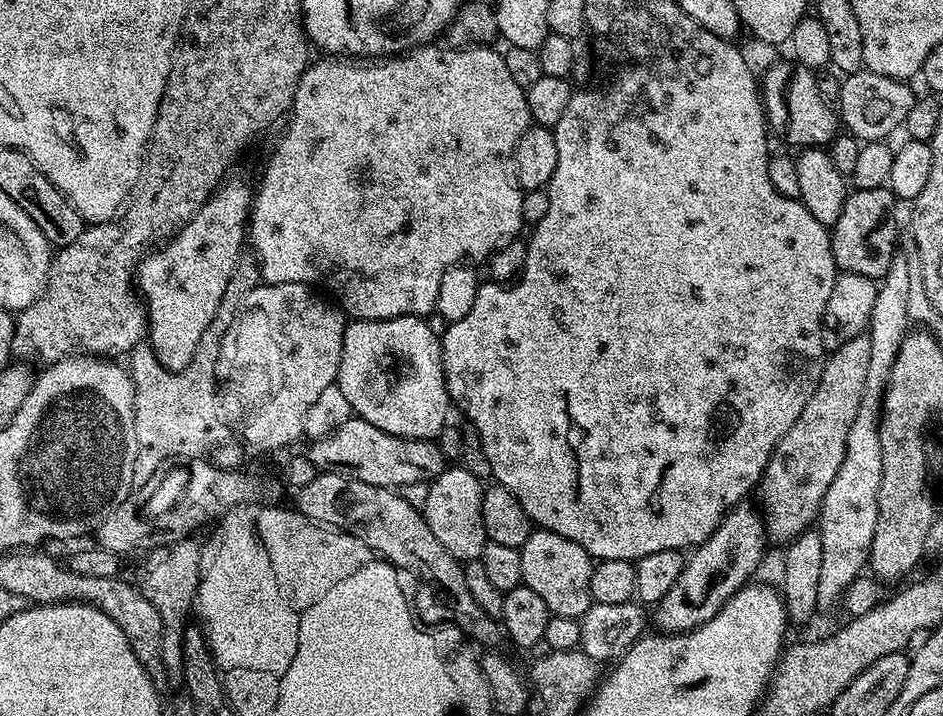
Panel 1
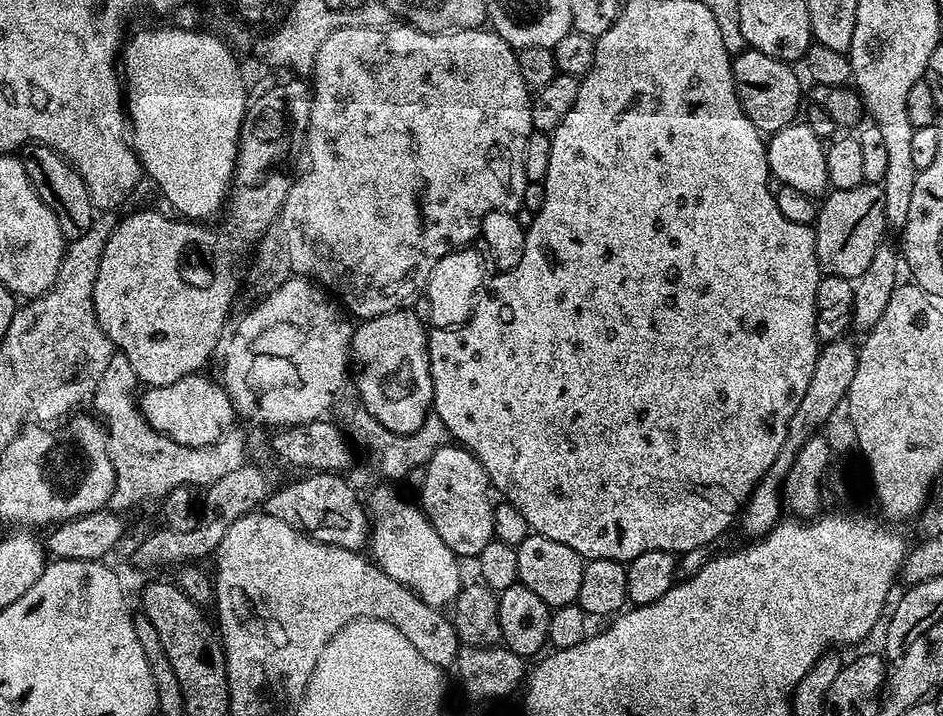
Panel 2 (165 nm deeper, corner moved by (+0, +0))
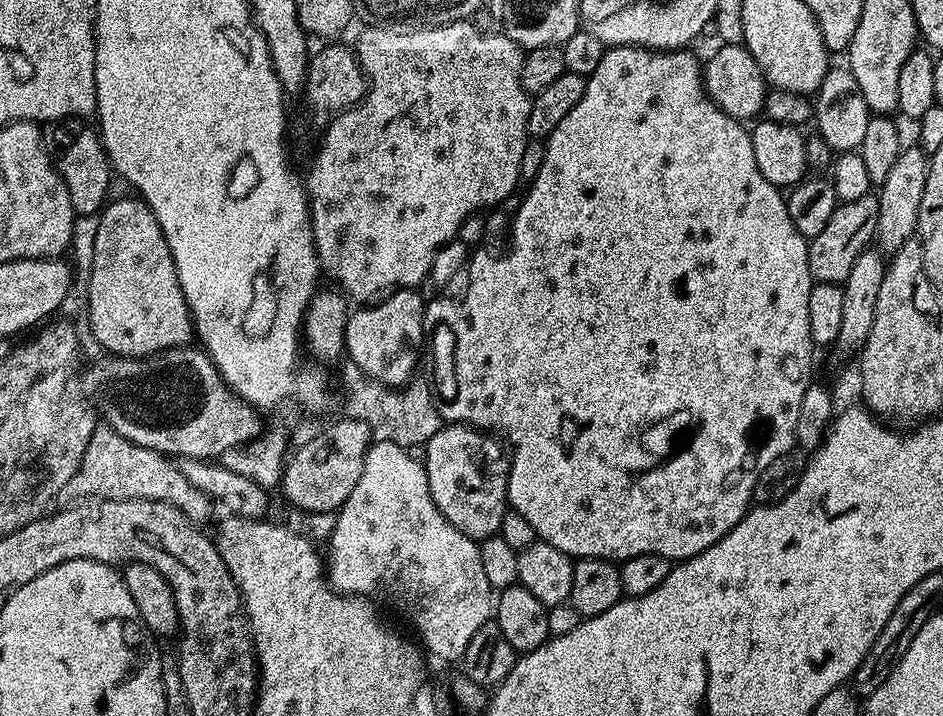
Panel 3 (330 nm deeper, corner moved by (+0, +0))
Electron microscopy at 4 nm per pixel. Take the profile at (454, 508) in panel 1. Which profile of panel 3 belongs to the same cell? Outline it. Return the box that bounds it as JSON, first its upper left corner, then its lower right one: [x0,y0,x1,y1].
[422,423,510,542]

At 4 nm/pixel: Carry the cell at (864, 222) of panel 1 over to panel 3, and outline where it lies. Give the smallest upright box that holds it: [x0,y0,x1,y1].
[808,194,878,285]

